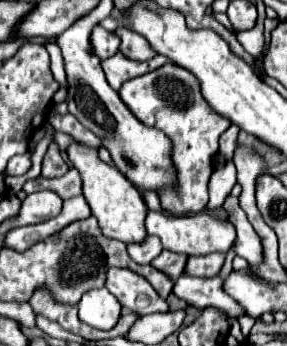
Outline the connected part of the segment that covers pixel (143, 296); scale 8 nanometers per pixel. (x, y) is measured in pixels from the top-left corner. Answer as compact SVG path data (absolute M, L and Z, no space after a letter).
M108 268L104 286L130 312L138 312L144 316L144 314L170 310L168 302L164 298L160 298L158 292L154 292L152 284L144 276L140 276L132 270Z

